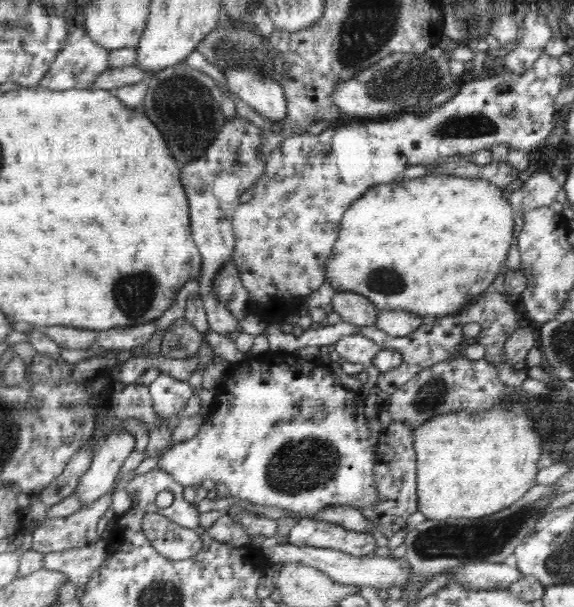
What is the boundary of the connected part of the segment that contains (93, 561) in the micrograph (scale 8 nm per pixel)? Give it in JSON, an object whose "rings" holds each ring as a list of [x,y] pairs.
{"rings":[[[100,539],[98,544],[65,551],[44,553],[44,569],[64,573],[76,587],[86,589],[96,570],[107,558],[106,542]]]}

